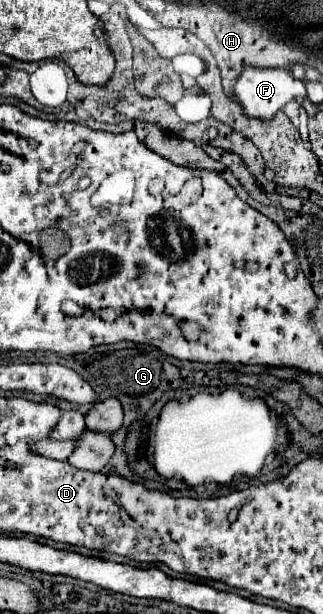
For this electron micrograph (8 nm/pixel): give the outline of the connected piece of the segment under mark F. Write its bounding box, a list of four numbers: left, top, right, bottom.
[233,67,307,121]

